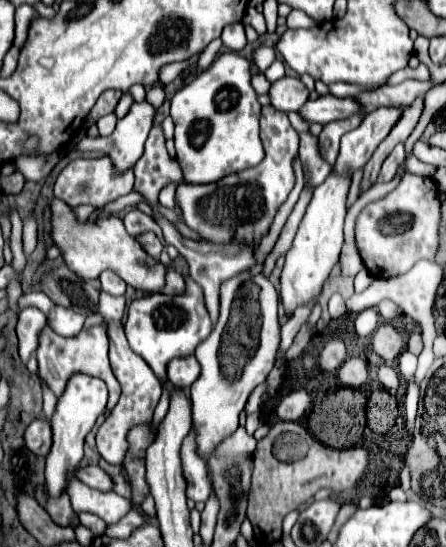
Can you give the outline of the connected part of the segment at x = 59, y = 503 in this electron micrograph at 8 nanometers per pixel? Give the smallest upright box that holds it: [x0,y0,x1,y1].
[35,488,79,528]

